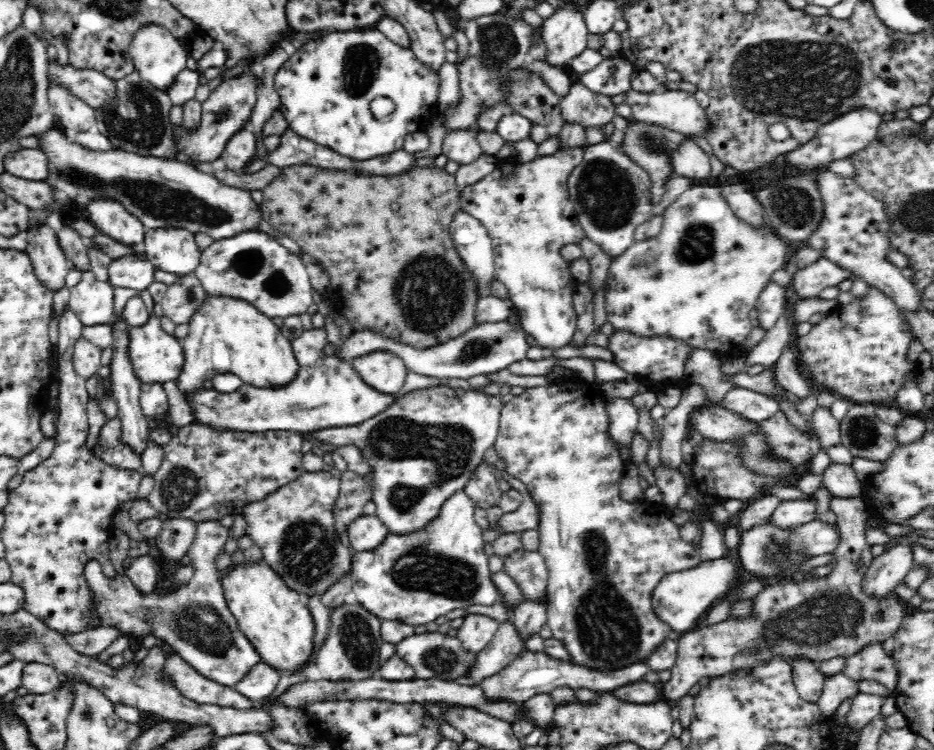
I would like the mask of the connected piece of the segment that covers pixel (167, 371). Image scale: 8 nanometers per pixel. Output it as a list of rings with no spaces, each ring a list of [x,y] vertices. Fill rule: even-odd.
[[[145,289],[140,291],[139,295],[150,312],[150,318],[142,326],[128,328],[128,341],[130,341],[128,355],[130,355],[130,361],[134,365],[134,371],[142,384],[176,381],[184,364],[184,349],[181,341],[174,335],[166,333],[160,325],[159,318],[151,314],[156,303],[153,301],[150,291]]]

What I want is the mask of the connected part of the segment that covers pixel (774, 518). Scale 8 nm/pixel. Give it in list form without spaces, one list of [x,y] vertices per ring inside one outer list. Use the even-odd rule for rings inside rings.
[[[797,499],[781,501],[769,518],[776,528],[794,528],[801,524],[818,518],[816,514],[816,501],[810,499]]]

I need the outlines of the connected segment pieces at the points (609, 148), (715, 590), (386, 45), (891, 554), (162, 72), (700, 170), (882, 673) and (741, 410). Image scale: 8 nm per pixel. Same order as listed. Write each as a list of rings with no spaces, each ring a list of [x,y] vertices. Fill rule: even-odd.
[[[611,141],[588,145],[582,164],[572,170],[568,179],[570,201],[585,236],[612,258],[620,256],[635,243],[637,226],[650,219],[653,208],[651,188],[648,173]]]
[[[727,556],[702,561],[696,568],[667,574],[655,586],[653,612],[674,631],[674,636],[693,631],[700,626],[707,613],[732,592],[738,578],[736,564]]]
[[[356,28],[349,31],[334,31],[326,32],[323,36],[317,39],[311,39],[307,43],[304,43],[289,59],[283,63],[274,75],[274,88],[280,95],[279,111],[284,115],[288,126],[296,132],[300,137],[306,138],[315,144],[322,147],[327,147],[334,151],[334,153],[342,156],[348,156],[353,160],[368,160],[376,156],[388,155],[392,152],[401,150],[406,136],[413,135],[414,132],[422,131],[428,127],[429,123],[439,116],[440,112],[437,106],[437,98],[439,91],[439,75],[438,72],[434,72],[429,69],[425,64],[422,64],[421,60],[408,48],[404,48],[402,45],[396,44],[393,40],[390,40],[383,32],[373,28]],[[378,96],[386,96],[390,98],[395,104],[394,111],[387,117],[376,119],[370,111],[370,102]]]
[[[900,543],[873,559],[864,574],[862,587],[866,595],[878,599],[887,597],[894,593],[896,585],[904,580],[911,568],[912,547]]]
[[[148,24],[140,27],[134,34],[129,46],[129,53],[135,70],[144,80],[152,83],[158,90],[166,91],[182,70],[186,69],[188,49],[167,29],[158,24]]]
[[[692,141],[684,142],[671,160],[677,176],[696,181],[712,179],[710,155]]]
[[[882,643],[867,645],[862,651],[850,656],[841,671],[856,682],[873,680],[881,683],[890,692],[898,684],[898,666],[894,656],[887,656],[884,652]]]
[[[735,385],[723,394],[721,406],[756,423],[768,420],[780,411],[778,403],[769,396]]]

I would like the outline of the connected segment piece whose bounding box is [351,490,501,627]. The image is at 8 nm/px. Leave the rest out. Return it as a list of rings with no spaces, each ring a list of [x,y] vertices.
[[[462,491],[454,492],[440,508],[438,516],[422,530],[410,534],[388,534],[374,550],[353,552],[351,580],[358,602],[381,621],[397,621],[412,627],[435,622],[455,608],[467,609],[472,605],[491,607],[501,596],[491,579],[488,555],[484,553],[483,530],[475,520],[476,504]]]

